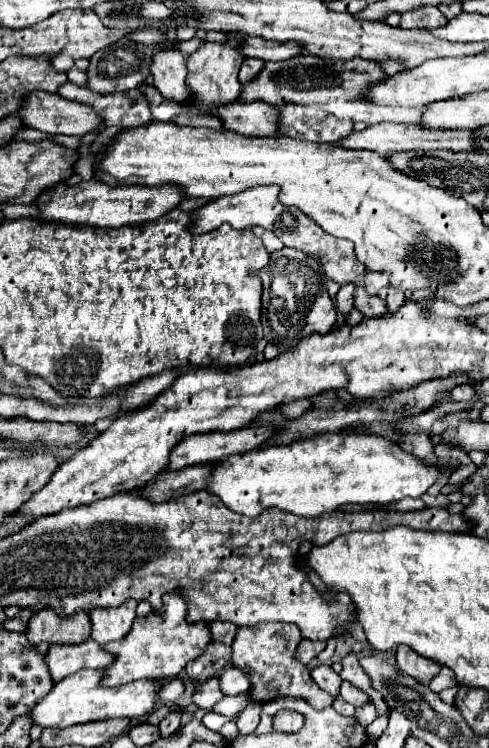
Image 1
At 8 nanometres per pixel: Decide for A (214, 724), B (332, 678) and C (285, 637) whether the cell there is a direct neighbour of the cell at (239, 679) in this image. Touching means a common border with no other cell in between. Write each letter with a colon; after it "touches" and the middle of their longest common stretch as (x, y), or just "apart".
A: apart
B: apart
C: touches (243, 672)

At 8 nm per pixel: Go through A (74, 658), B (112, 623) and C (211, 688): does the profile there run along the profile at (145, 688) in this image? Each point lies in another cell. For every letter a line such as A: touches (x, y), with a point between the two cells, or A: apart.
A: touches (77, 671)
B: apart
C: apart

